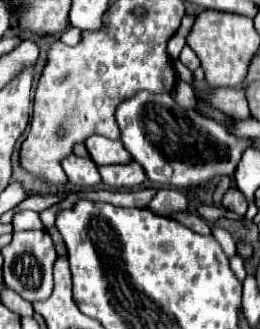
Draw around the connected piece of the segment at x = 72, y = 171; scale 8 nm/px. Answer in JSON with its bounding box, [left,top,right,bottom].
[61,154,101,188]

